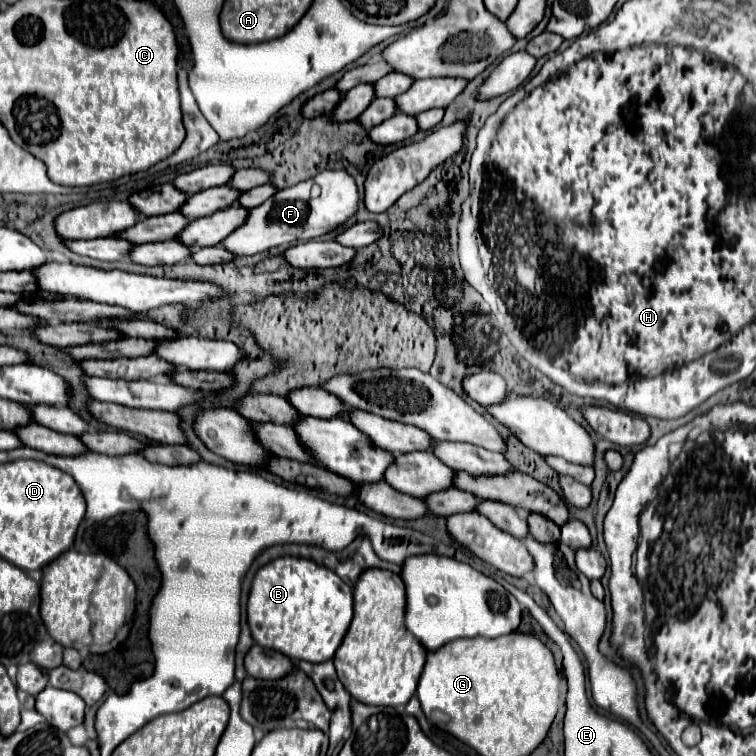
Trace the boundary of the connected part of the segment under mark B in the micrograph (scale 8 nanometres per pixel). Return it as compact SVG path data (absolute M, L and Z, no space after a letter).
M283 556L265 564L253 578L247 618L253 640L289 656L293 662L327 662L341 646L353 620L353 588L335 572L311 560Z

